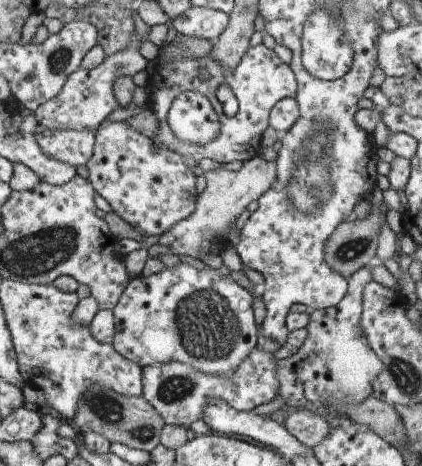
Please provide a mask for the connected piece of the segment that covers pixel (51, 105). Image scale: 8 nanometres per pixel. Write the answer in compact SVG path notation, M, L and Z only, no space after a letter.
M134 31L131 33L126 49L106 56L102 63L94 69L78 68L70 75L64 89L55 98L49 99L48 102L35 109L34 117L37 119L37 123L51 130L96 132L108 115L120 107L113 91L113 83L117 77L122 74L133 76L146 68L148 61L140 54L140 46L140 36L138 36L138 32Z

